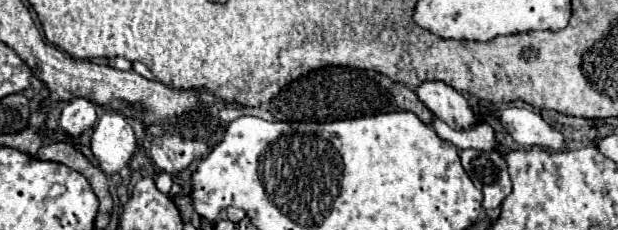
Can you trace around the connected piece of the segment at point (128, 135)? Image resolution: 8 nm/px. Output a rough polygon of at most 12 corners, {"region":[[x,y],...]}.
{"region":[[105,113],[91,151],[109,175],[127,165],[135,133],[123,115]]}

